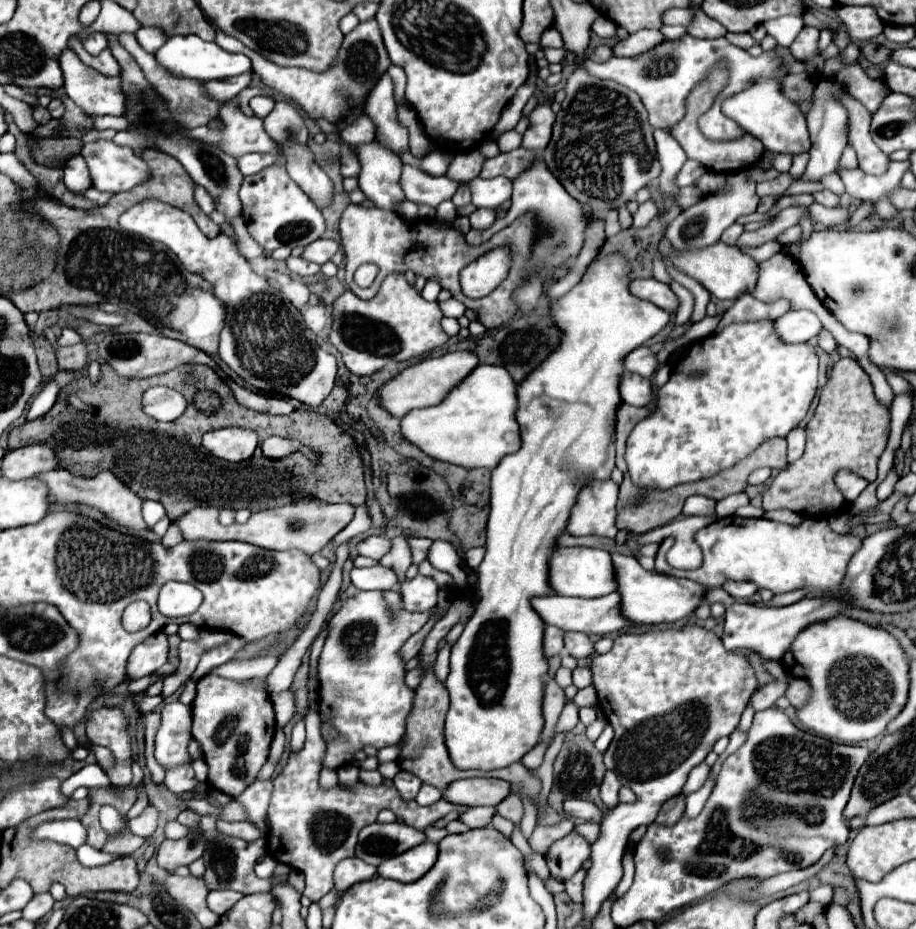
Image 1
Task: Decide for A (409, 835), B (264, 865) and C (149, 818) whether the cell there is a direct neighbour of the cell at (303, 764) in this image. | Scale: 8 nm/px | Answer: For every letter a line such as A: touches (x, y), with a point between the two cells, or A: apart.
A: touches (358, 833)
B: touches (272, 856)
C: apart

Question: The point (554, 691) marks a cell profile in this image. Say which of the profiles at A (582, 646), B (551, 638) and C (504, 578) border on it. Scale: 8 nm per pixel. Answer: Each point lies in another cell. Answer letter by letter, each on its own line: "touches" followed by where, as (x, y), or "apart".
A: apart
B: apart
C: touches (541, 711)

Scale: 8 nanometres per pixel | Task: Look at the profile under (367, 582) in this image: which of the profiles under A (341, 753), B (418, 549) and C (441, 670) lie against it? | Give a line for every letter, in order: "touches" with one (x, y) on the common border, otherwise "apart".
A: touches (372, 590)
B: apart
C: apart

